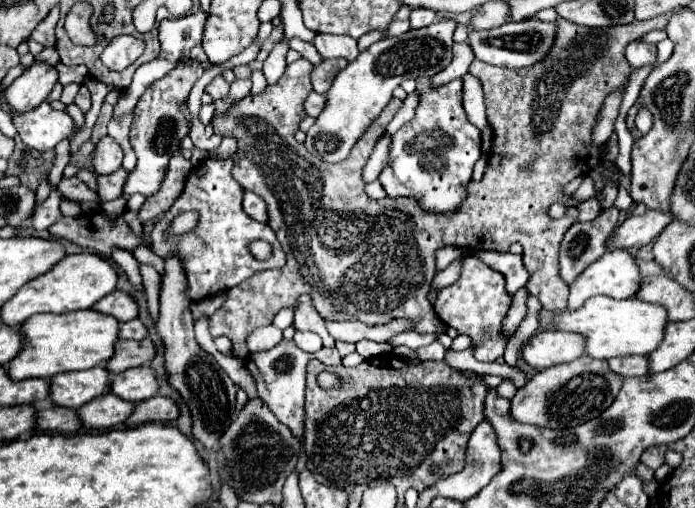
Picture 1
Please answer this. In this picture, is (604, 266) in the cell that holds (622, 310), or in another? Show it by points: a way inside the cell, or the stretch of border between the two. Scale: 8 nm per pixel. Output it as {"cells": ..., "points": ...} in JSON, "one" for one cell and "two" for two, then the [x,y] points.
{"cells":"two","points":[[567,310],[578,309],[587,302],[587,299],[594,296],[602,295],[618,300],[630,299],[635,296]]}

